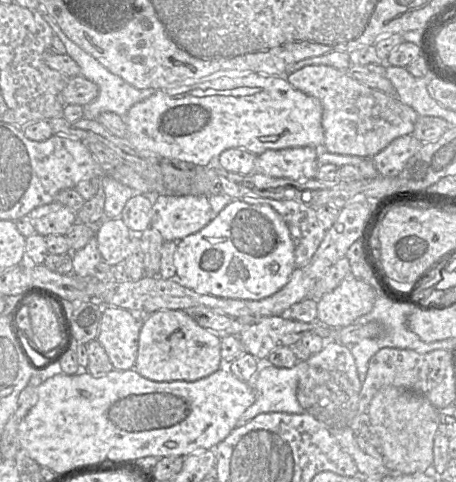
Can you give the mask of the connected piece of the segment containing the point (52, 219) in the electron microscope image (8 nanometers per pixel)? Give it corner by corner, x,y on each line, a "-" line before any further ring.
56,201
39,206
29,214
36,232
42,236
66,235
78,222
77,214

